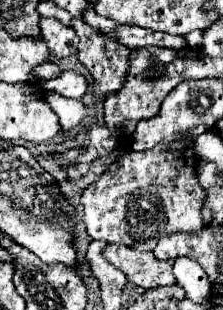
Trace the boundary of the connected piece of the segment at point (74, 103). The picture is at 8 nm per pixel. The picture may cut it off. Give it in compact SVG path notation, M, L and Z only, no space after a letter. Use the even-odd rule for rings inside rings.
M46 92L46 102L52 106L52 110L58 114L62 130L70 124L82 124L88 116L88 106L80 100L58 96L56 92Z

